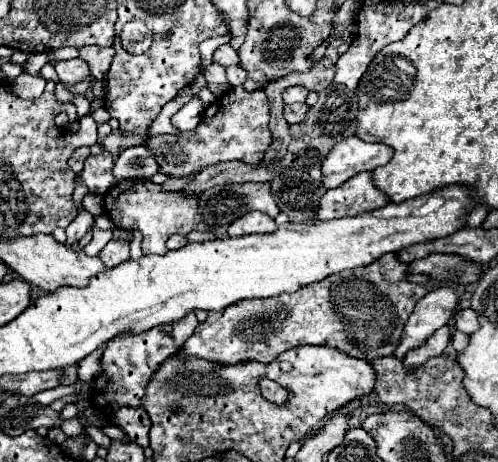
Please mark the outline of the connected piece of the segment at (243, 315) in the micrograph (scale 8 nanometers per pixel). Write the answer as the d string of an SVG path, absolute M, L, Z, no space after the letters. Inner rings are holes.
M386 254L384 258L378 258L376 262L364 268L332 274L320 282L302 286L292 294L282 294L276 298L252 300L252 302L244 300L222 312L208 312L208 318L196 326L194 334L178 350L178 356L180 358L196 356L196 358L210 360L214 364L240 364L250 360L270 364L272 360L278 358L278 354L300 344L332 346L360 360L394 356L404 332L404 322L412 314L416 302L428 292L424 284L408 282L406 276L408 276L408 264L400 262L396 254Z

